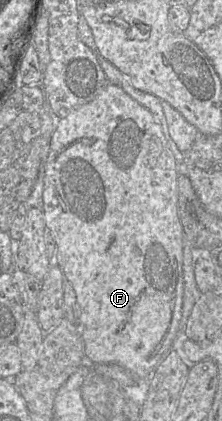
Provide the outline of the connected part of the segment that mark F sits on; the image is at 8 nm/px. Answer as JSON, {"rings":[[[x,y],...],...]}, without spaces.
{"rings":[[[108,82],[100,93],[90,102],[60,117],[52,136],[46,162],[43,166],[43,215],[46,226],[56,244],[58,268],[65,280],[70,282],[77,298],[79,308],[79,327],[83,340],[85,357],[94,365],[118,365],[141,379],[151,378],[155,369],[173,350],[174,340],[183,329],[183,251],[184,231],[178,216],[178,165],[161,126],[152,114],[120,87]]]}

